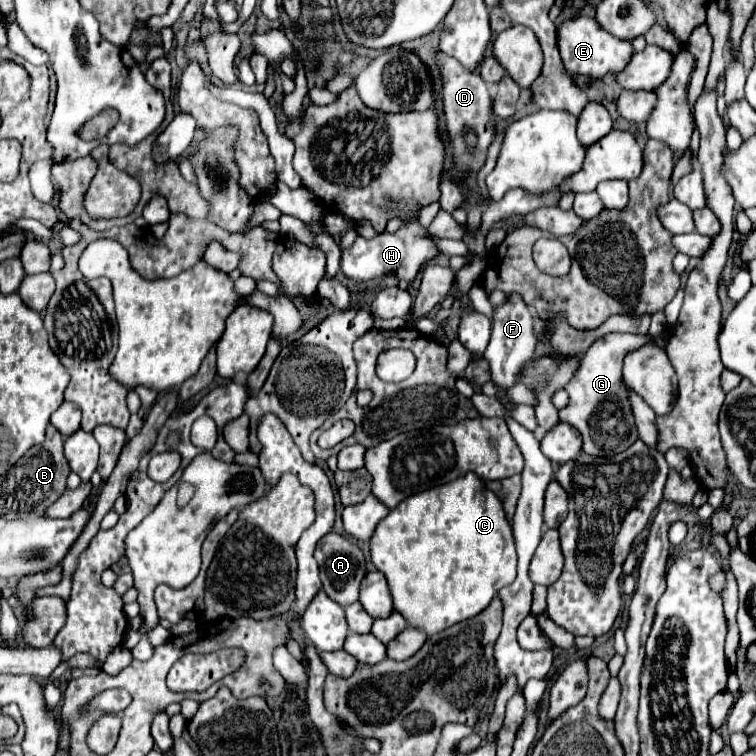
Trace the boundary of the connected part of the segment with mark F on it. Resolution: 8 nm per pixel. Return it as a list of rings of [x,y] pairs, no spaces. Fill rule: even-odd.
[[[506,294],[506,302],[494,308],[492,314],[492,338],[486,348],[484,358],[490,364],[490,380],[500,388],[512,388],[516,384],[516,376],[524,370],[524,366],[532,360],[536,346],[534,336],[534,314],[518,298],[518,294]]]

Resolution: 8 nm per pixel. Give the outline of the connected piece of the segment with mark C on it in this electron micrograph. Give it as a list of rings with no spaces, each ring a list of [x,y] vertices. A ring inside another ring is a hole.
[[[466,474],[454,482],[418,492],[402,500],[380,520],[370,538],[370,558],[386,576],[394,600],[394,610],[406,618],[406,624],[422,632],[436,634],[456,622],[478,616],[496,596],[496,592],[516,578],[516,548],[512,526],[506,520],[500,500],[476,474]]]

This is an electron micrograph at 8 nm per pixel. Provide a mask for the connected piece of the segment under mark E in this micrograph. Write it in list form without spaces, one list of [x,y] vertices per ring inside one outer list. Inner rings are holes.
[[[576,16],[576,18],[564,18],[556,28],[556,40],[558,50],[564,62],[564,68],[570,74],[584,74],[590,78],[602,78],[604,74],[618,74],[624,70],[632,58],[632,44],[628,40],[618,40],[606,30],[602,30],[594,18],[588,16]]]

